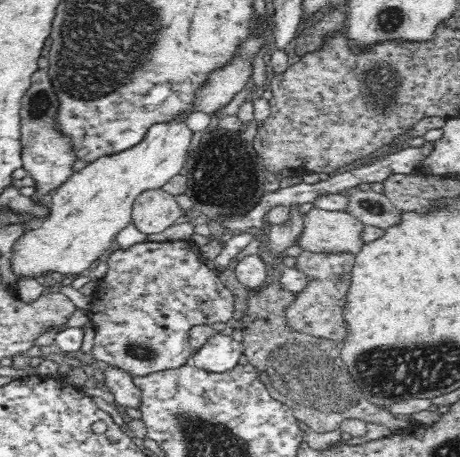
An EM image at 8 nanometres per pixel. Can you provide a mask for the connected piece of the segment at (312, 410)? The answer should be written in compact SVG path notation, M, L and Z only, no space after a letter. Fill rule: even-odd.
M280 282L266 285L257 295L249 294L248 298L248 310L243 319L242 349L272 398L288 405L296 419L304 422L309 431L317 433L339 428L345 418L384 425L393 432L410 428L409 421L404 417L372 404L357 391L351 374L342 370L340 342L295 332L287 324L284 311L296 298L292 292L283 290Z

